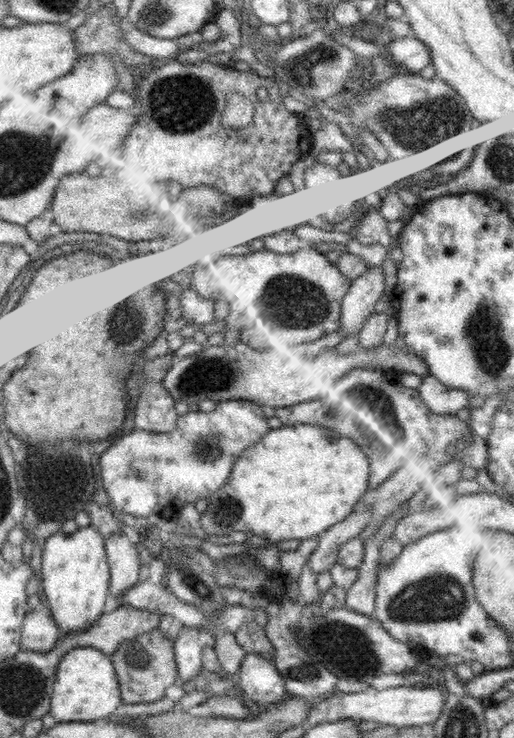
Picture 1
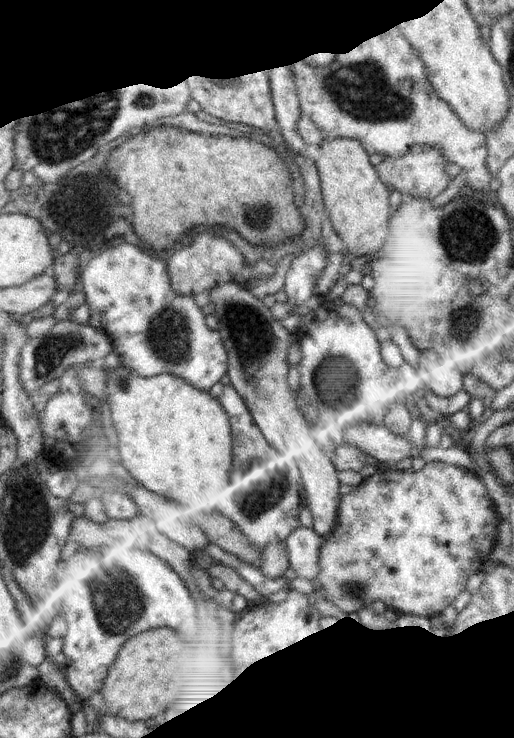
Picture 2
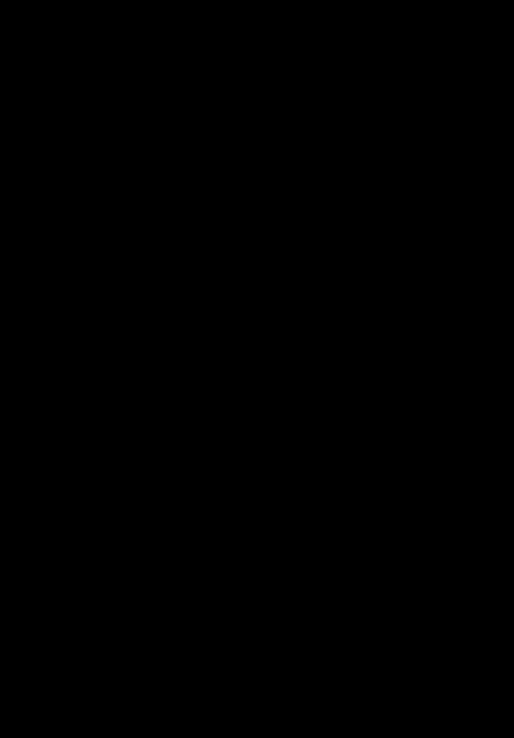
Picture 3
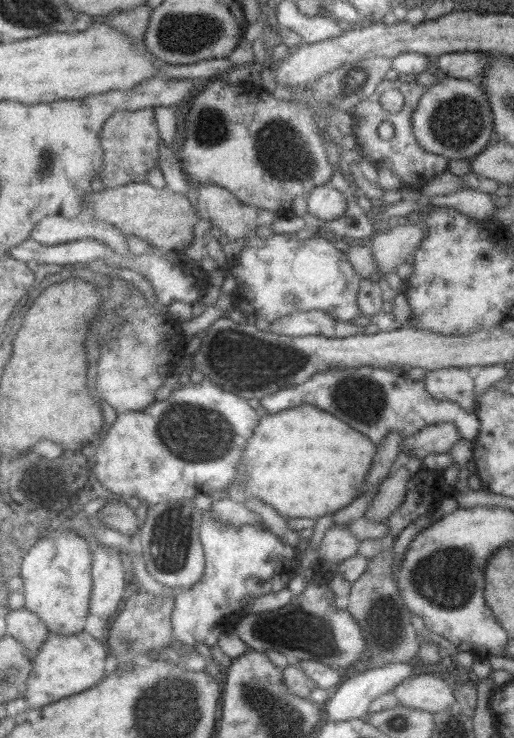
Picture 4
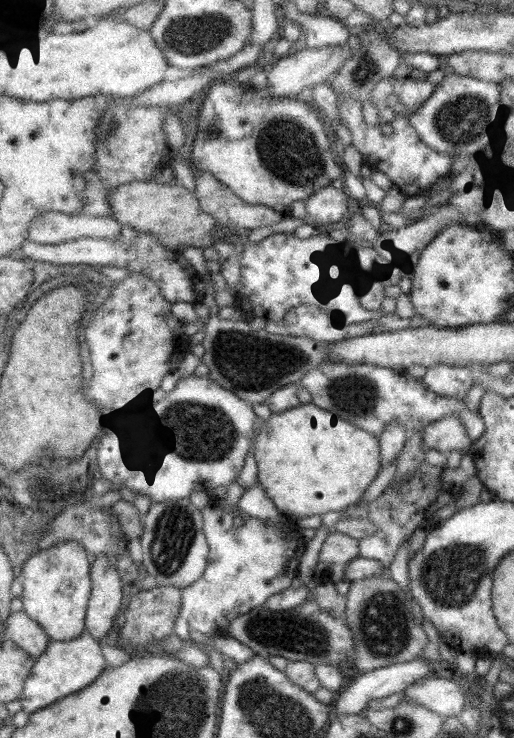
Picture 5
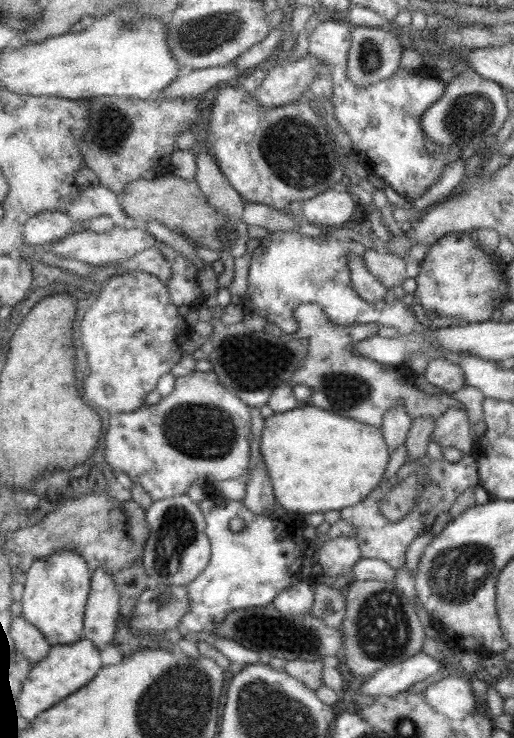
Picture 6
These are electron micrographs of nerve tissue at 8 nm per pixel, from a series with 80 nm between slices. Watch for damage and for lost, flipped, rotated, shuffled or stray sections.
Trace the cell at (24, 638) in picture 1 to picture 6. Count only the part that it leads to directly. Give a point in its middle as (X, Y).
(28, 642)

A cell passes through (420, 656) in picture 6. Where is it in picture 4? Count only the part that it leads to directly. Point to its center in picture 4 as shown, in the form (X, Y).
(350, 701)

